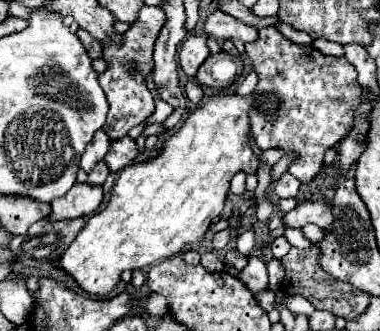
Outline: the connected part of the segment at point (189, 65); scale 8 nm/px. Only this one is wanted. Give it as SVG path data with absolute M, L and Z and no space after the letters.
M190 35L182 47L180 47L180 67L188 77L194 77L198 67L206 61L206 57L210 55L208 47L206 47L206 37L204 35Z

